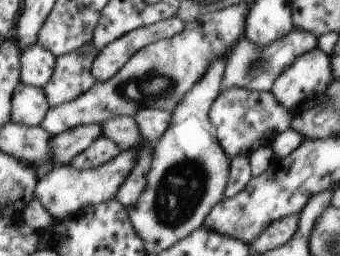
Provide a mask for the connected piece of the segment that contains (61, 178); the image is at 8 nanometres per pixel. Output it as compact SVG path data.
M130 148L121 151L110 162L106 162L98 168L79 170L71 164L54 168L46 176L37 180L34 198L40 200L44 209L48 210L48 213L57 220L77 216L90 206L95 207L98 204L113 200L126 176L132 172L136 160L138 160L138 152L136 152L136 148Z

